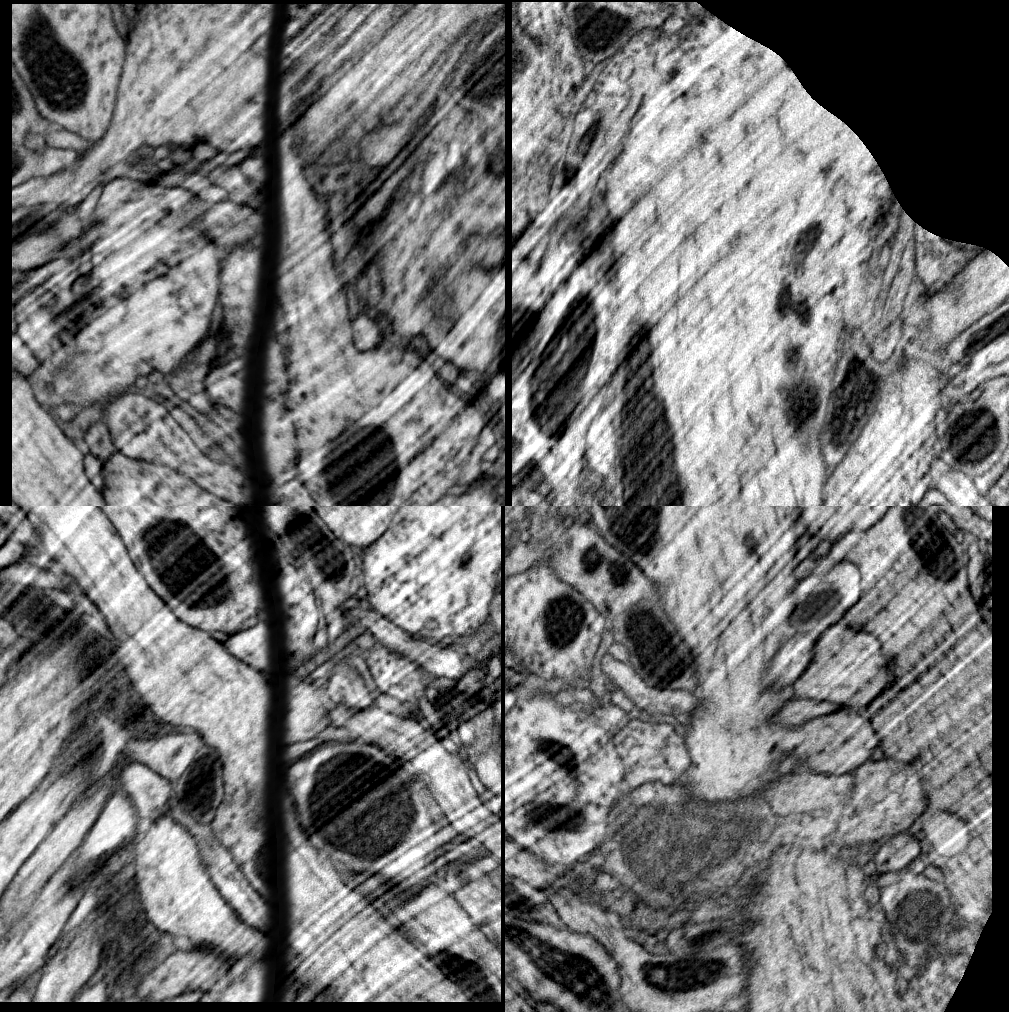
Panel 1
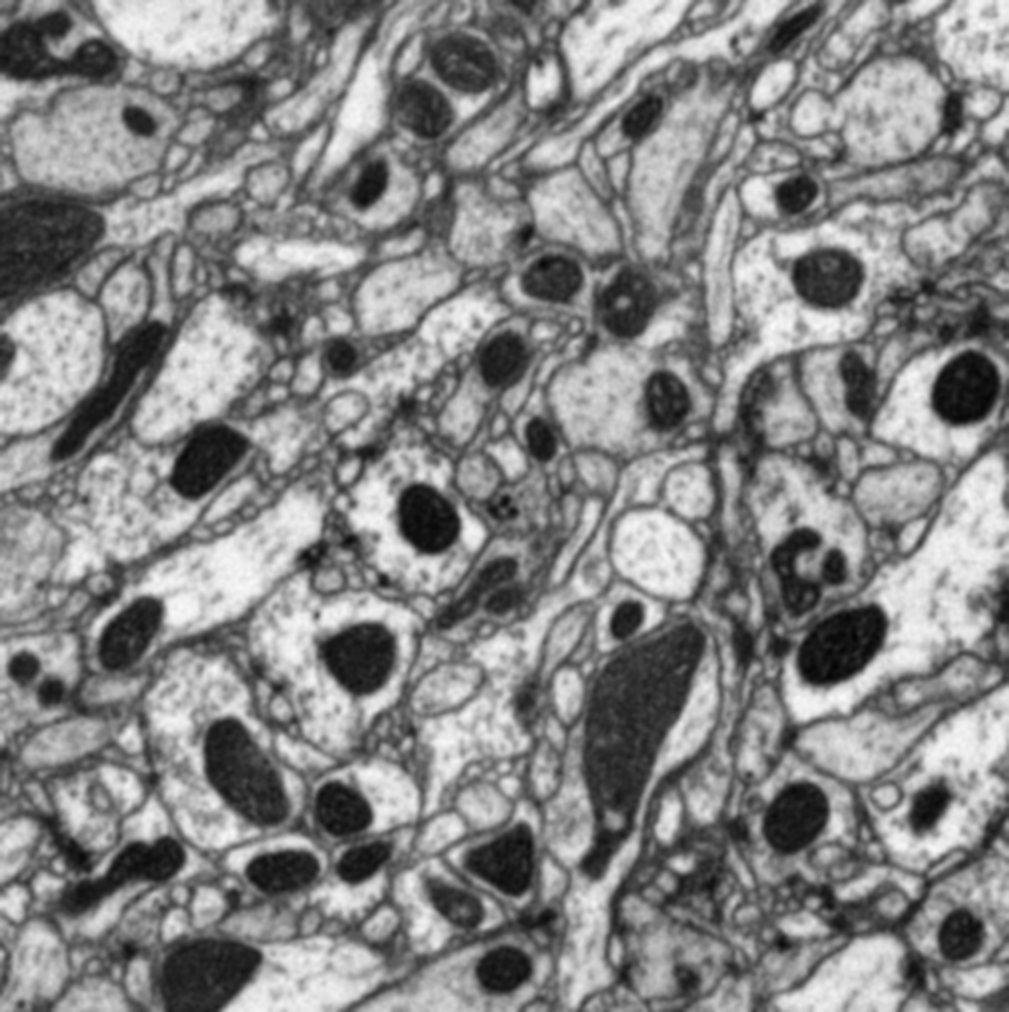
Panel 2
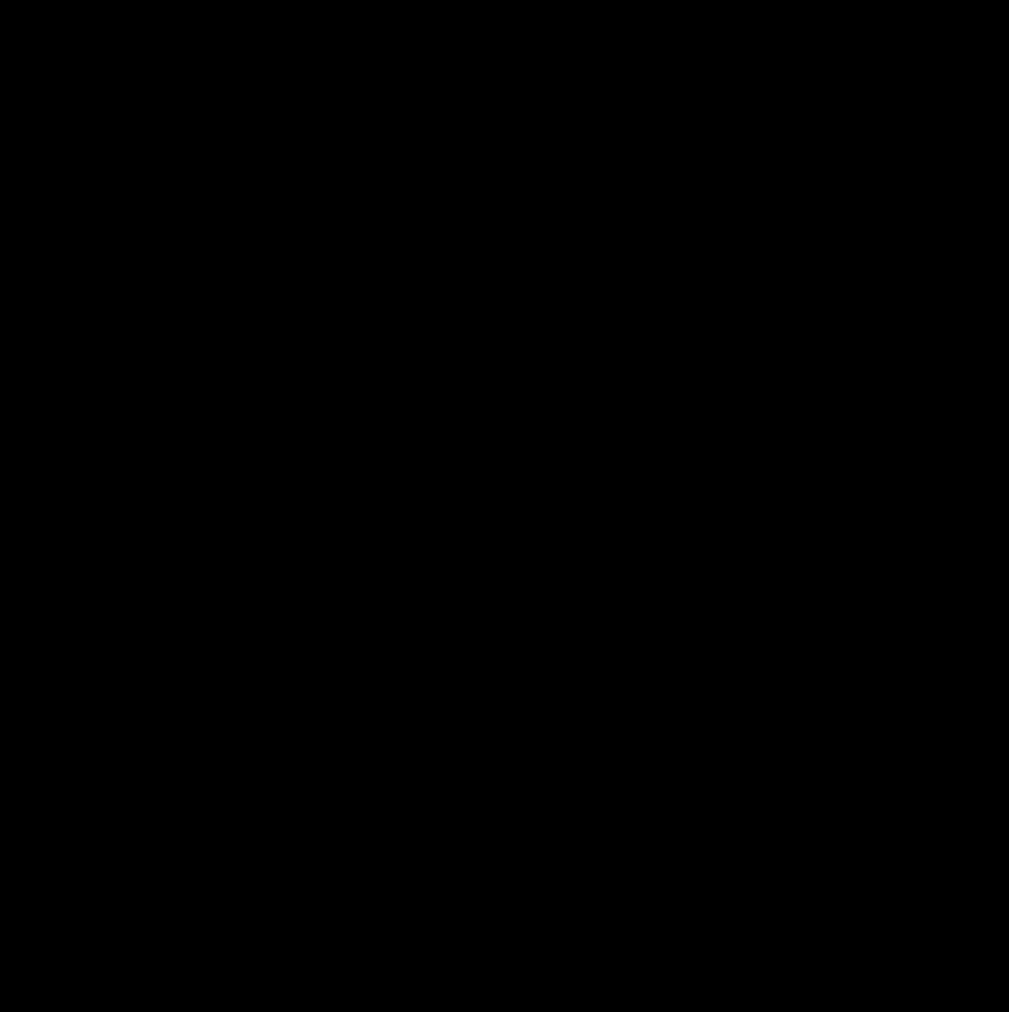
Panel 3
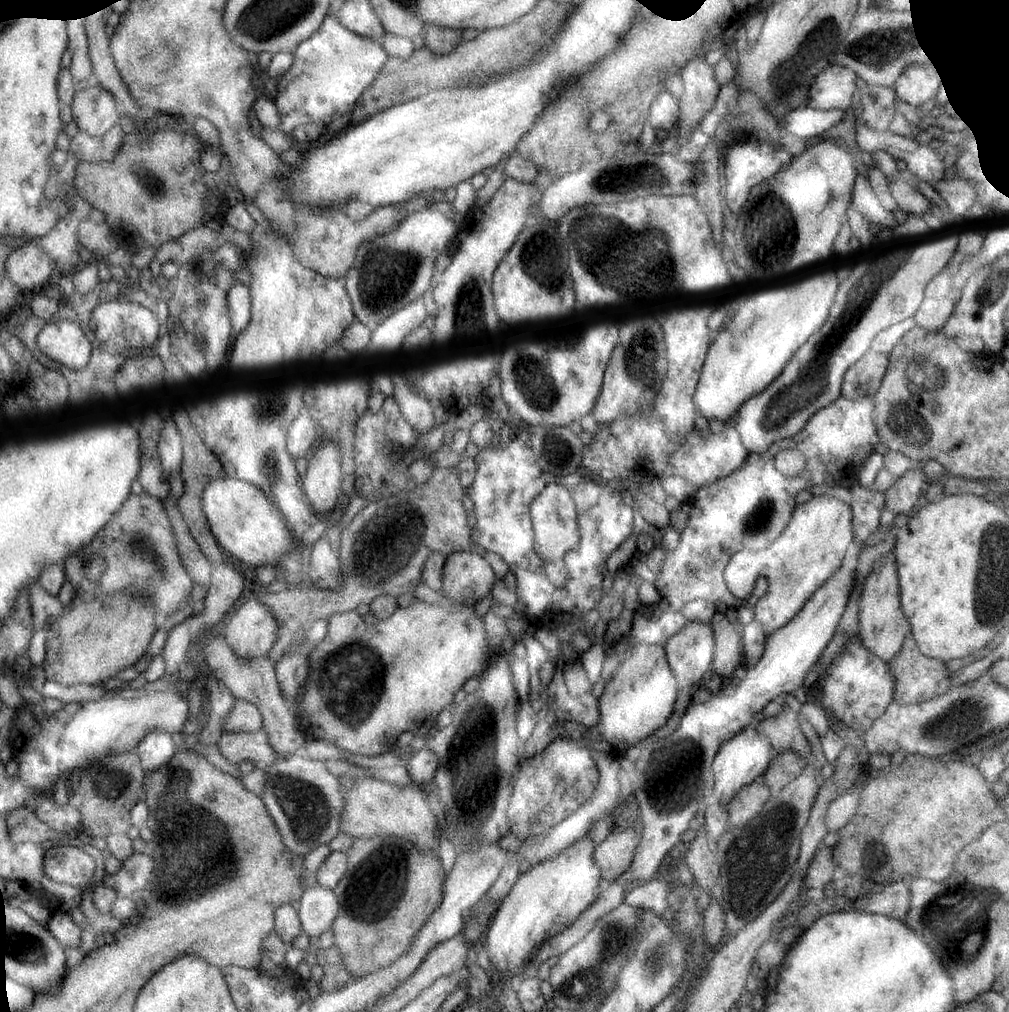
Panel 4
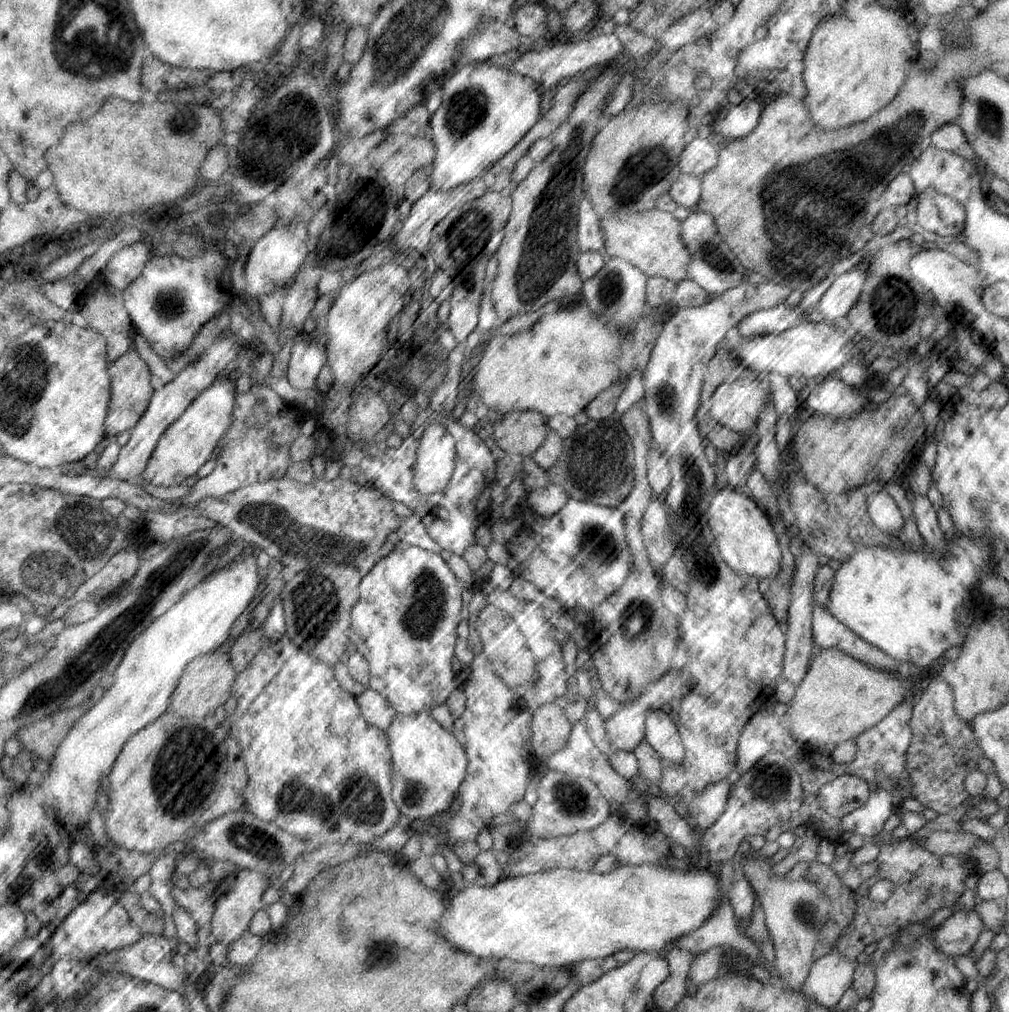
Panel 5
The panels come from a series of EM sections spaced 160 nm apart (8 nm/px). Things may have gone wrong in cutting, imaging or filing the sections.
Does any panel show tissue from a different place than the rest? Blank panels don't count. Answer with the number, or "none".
1

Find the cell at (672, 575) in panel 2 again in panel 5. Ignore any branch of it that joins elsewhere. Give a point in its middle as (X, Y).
(743, 533)

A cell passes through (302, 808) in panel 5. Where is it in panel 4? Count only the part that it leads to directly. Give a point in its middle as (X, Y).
(655, 267)

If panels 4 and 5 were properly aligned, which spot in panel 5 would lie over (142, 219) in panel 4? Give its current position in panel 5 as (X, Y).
(803, 872)

